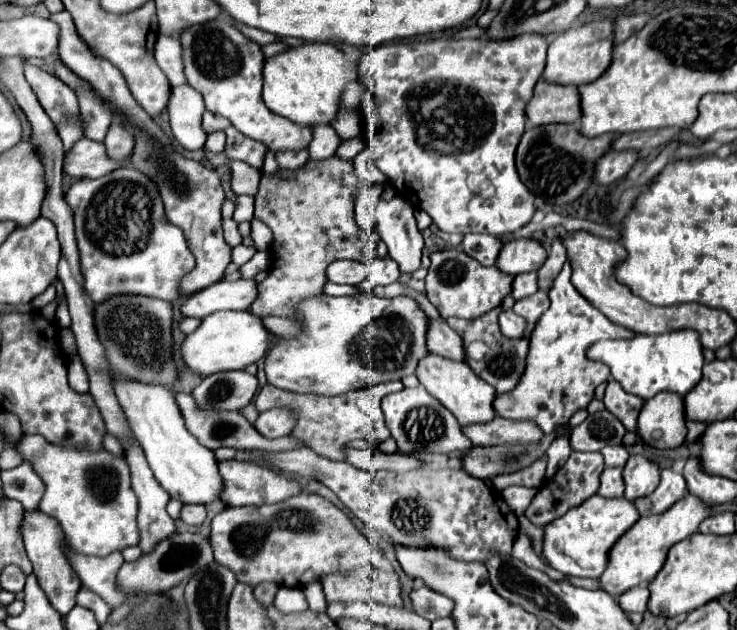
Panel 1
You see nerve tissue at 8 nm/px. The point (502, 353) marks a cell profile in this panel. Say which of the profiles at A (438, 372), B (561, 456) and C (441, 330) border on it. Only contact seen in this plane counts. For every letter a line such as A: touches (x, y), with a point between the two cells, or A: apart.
A: touches (481, 377)
B: apart
C: touches (459, 336)

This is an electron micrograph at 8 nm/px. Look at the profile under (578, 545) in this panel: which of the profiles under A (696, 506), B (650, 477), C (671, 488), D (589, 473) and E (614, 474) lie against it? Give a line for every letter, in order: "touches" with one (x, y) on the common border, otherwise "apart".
A: touches (616, 542)
B: touches (627, 499)
C: touches (636, 509)
D: touches (569, 509)
E: touches (609, 497)

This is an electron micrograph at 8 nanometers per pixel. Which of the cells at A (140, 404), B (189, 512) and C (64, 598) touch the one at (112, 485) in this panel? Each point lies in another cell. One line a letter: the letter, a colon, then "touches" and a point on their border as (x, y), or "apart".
A: apart
B: apart
C: touches (55, 520)

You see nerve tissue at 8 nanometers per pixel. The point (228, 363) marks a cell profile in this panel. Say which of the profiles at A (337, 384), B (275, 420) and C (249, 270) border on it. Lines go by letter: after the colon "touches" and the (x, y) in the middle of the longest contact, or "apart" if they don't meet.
A: touches (270, 349)
B: apart
C: apart

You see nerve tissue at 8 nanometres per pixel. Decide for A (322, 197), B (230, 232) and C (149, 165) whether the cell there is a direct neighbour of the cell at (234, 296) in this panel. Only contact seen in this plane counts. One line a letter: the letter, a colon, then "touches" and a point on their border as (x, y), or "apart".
A: touches (255, 297)
B: apart
C: touches (205, 287)

